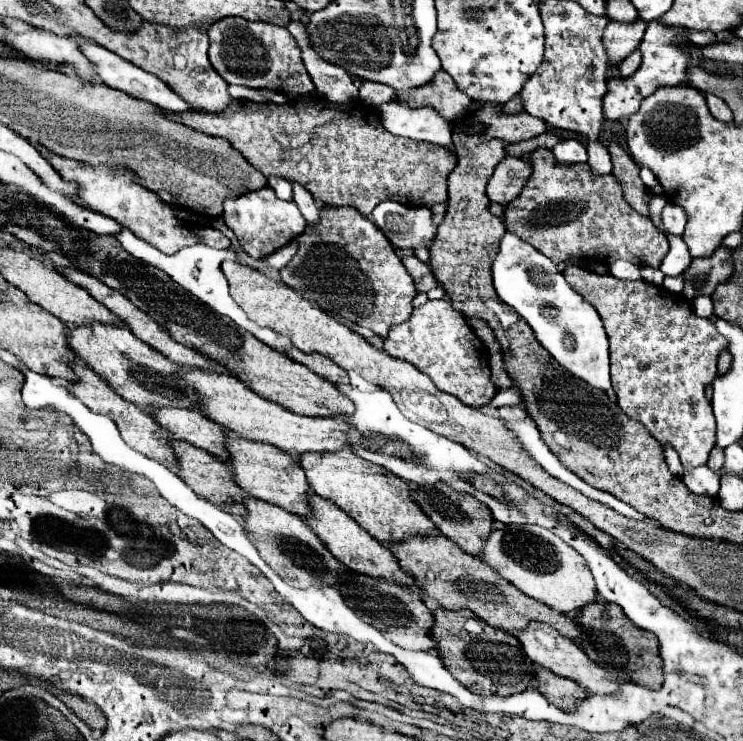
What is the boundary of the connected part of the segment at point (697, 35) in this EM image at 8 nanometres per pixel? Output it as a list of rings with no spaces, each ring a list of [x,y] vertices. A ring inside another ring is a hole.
[[[689,29],[689,41],[695,43],[695,45],[699,45],[699,47],[703,47],[703,45],[713,45],[715,39],[717,39],[717,37],[715,37],[713,33],[709,33],[709,31],[691,31],[691,29]]]

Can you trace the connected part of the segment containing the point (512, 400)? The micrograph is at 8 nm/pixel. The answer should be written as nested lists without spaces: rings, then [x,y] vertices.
[[[499,391],[491,401],[489,401],[489,407],[505,407],[505,405],[517,405],[517,399],[519,399],[519,393],[517,391]]]

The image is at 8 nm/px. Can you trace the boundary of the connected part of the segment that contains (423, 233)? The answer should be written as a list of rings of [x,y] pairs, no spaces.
[[[387,201],[377,205],[369,219],[397,249],[403,249],[405,253],[413,253],[415,247],[427,245],[437,231],[427,207],[405,207]]]

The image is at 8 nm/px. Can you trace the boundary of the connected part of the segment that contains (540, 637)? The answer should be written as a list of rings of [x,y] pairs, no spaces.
[[[531,621],[527,625],[527,629],[517,631],[515,637],[521,641],[523,651],[527,653],[527,657],[533,663],[537,663],[537,665],[541,665],[541,667],[545,667],[545,669],[549,669],[549,671],[553,671],[557,675],[563,675],[567,679],[577,681],[583,689],[587,689],[591,693],[613,693],[617,689],[617,681],[607,679],[607,673],[601,667],[597,667],[591,659],[587,659],[587,655],[571,639],[563,637],[553,627],[549,627],[545,623],[537,623],[537,621],[533,623]]]

